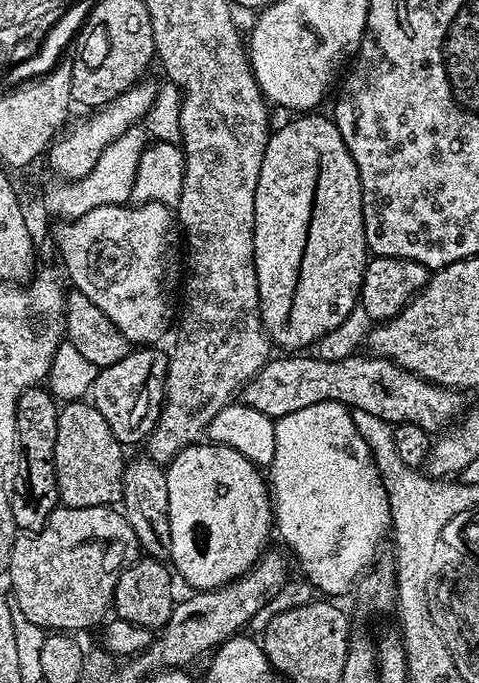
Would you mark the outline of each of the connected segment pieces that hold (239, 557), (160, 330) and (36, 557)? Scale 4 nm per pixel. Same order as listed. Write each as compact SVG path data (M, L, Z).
M197 442L188 445L187 448L182 448L180 453L167 465L166 471L168 473L168 493L170 494L170 550L172 551L170 564L175 575L179 579L181 576L189 584L189 589L201 590L221 588L222 585L229 584L230 581L249 572L269 547L268 531L271 533L274 528L274 505L270 495L270 484L265 473L259 467L250 466L249 460L238 450L231 449L230 446L209 442Z
M166 204L104 205L60 225L56 232L56 248L60 251L66 276L68 271L71 287L100 307L132 346L144 346L140 344L152 344L162 339L168 332L168 323L174 320L174 308L172 312L168 292L175 288L177 291L182 280L182 252L176 249L178 228L174 223L173 209Z
M57 506L50 518L35 534L17 535L6 579L12 583L11 595L15 607L26 614L45 630L76 630L72 628L92 628L112 608L112 595L118 586L118 578L135 560L141 559L140 543L130 530L123 511L109 506L90 506L89 508L65 508Z

